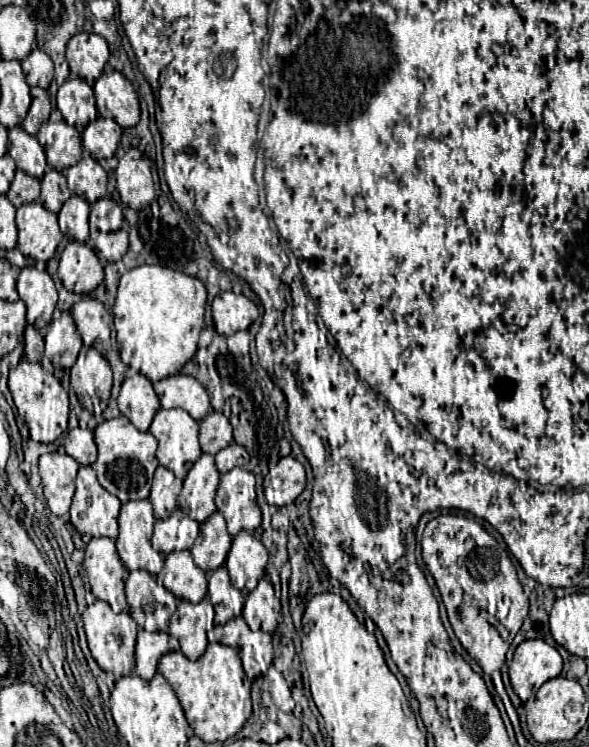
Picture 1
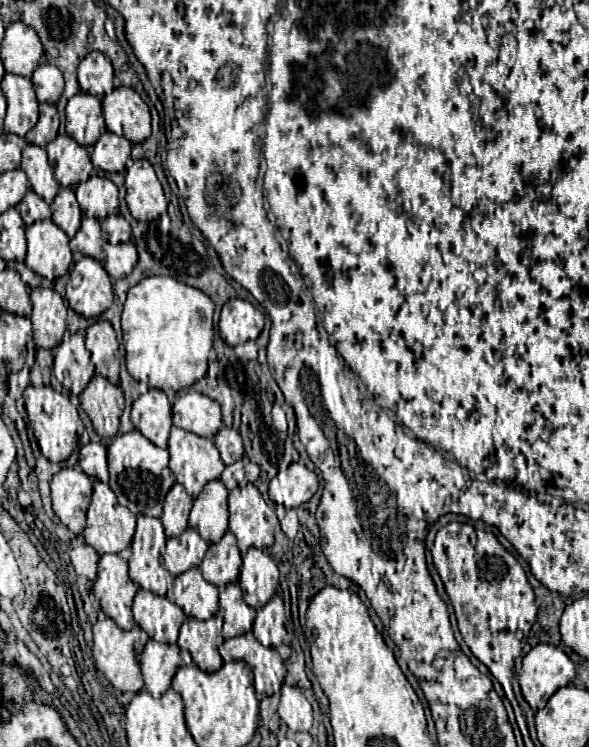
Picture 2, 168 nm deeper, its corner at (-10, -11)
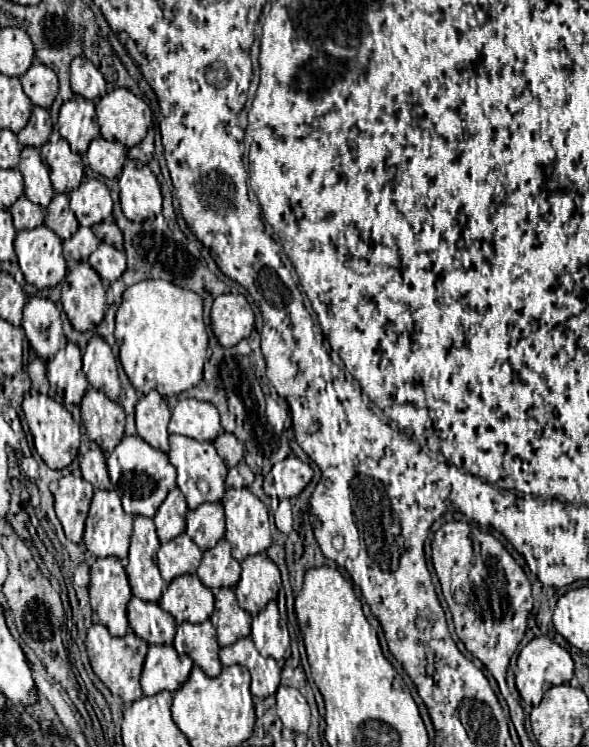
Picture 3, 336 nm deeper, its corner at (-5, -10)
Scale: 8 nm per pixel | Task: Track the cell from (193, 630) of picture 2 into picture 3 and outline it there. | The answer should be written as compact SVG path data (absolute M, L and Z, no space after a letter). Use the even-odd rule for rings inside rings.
M210 621L192 625L180 623L176 627L173 646L179 654L190 655L194 665L198 665L206 675L214 677L222 669L218 659L220 649L216 637L216 629Z

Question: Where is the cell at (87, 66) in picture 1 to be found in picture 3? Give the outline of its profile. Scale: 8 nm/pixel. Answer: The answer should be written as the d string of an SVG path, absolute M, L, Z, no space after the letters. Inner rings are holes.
M84 55L74 59L70 65L70 85L76 95L82 95L90 101L102 97L106 93L106 81L100 69Z

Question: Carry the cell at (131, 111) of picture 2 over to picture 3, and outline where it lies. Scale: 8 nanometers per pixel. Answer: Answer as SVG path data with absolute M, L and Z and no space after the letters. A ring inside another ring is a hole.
M114 89L112 93L106 93L104 97L100 97L96 103L96 115L100 125L100 135L106 141L120 141L126 147L138 145L146 137L146 131L152 123L150 107L128 89Z

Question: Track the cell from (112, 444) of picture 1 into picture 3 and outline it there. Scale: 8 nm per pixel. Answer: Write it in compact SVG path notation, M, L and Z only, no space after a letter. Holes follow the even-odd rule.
M124 435L116 449L106 459L108 475L112 481L112 489L120 495L122 507L130 515L144 515L154 517L156 509L166 499L168 491L176 487L176 471L168 461L168 455L150 447L138 435Z

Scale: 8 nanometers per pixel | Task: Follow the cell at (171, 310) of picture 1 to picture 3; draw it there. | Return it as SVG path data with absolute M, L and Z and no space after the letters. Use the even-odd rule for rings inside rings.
M146 279L128 287L116 311L116 337L120 337L120 361L134 383L134 389L148 393L156 389L162 397L172 397L192 389L202 379L202 365L208 349L208 333L202 319L202 297L164 279Z

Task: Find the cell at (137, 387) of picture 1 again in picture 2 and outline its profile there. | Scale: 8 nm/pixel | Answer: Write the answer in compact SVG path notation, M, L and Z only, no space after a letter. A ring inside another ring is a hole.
M149 390L133 402L131 420L135 428L155 446L167 448L171 430L171 402L163 390Z

